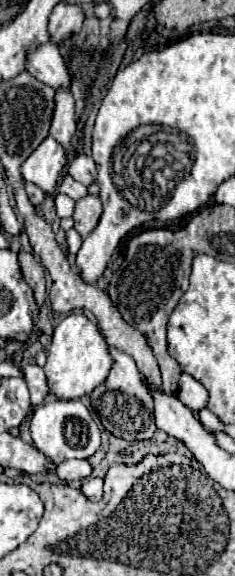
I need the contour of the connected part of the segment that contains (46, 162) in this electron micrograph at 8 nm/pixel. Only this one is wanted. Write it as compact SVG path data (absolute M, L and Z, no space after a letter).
M46 136L44 142L22 164L22 178L26 182L34 182L36 186L40 186L46 194L54 194L64 166L64 146L60 146L52 136Z

